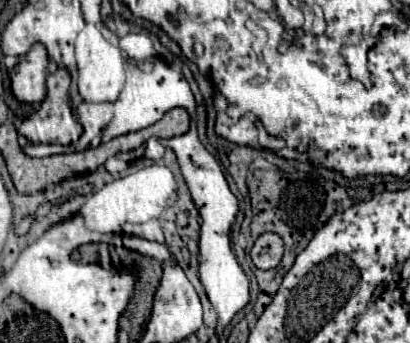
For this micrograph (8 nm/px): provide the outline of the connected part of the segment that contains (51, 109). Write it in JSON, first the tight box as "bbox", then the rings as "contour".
{"bbox":[19,69,83,145],"contour":[[[57,69],[53,75],[47,77],[47,95],[41,103],[41,109],[35,111],[31,117],[27,117],[23,121],[23,125],[19,127],[19,133],[23,137],[27,137],[27,141],[31,143],[61,143],[61,145],[71,145],[76,142],[83,132],[83,128],[79,123],[77,116],[71,105],[69,105],[69,83],[71,77],[67,73],[67,69]]]}

